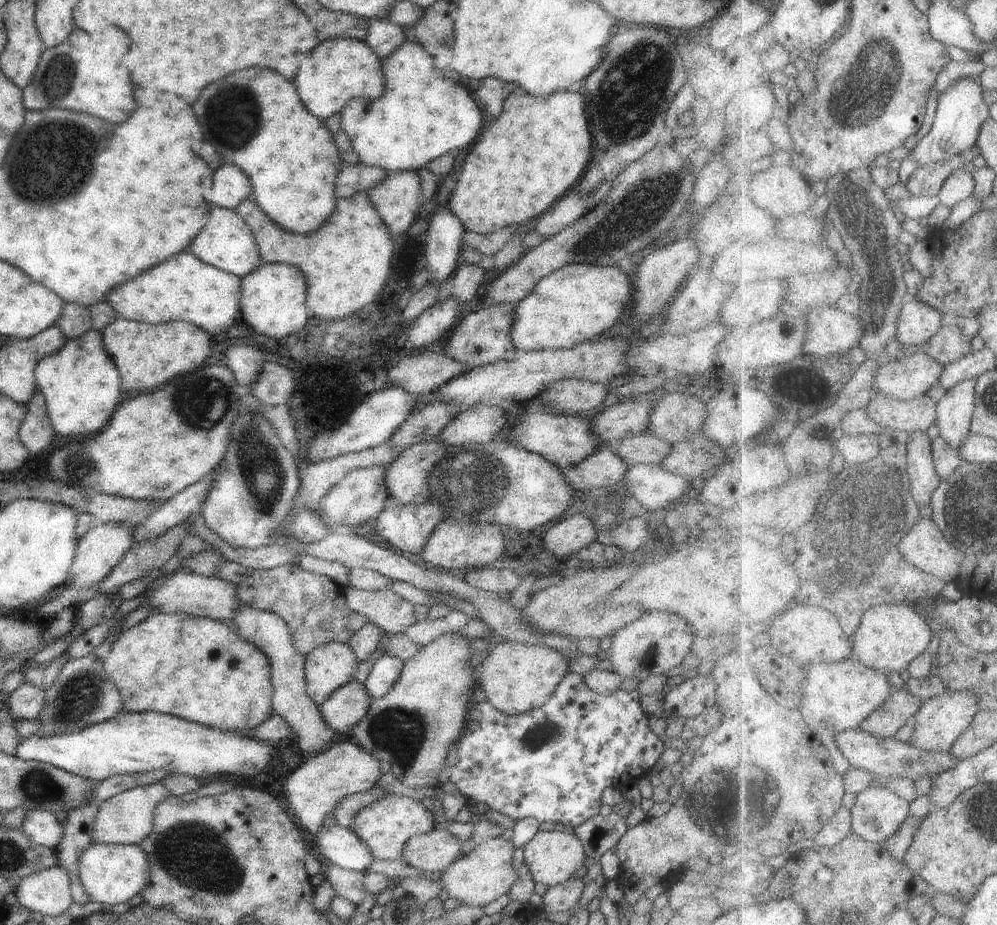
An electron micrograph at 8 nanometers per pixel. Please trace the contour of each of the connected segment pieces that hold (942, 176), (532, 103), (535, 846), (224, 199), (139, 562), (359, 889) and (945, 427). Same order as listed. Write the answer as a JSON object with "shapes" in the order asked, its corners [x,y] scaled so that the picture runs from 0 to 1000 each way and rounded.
{"shapes":[[[[960,169],[953,173],[924,179],[909,202],[917,213],[943,212],[949,196],[957,186],[967,182],[967,175],[963,169]]],[[[518,94],[505,108],[499,128],[483,138],[481,149],[467,169],[448,225],[462,238],[467,250],[477,253],[491,253],[512,243],[528,248],[580,197],[589,183],[594,158],[585,99],[558,98],[546,104]]],[[[541,897],[525,917],[527,931],[537,955],[544,954],[551,959],[565,955],[574,948],[578,941],[586,936],[587,919],[584,909],[576,899]]],[[[227,176],[214,185],[213,201],[205,208],[211,223],[236,226],[244,216],[251,214],[253,200],[246,186]]],[[[184,566],[170,571],[165,577],[134,587],[122,605],[94,634],[100,640],[116,644],[120,634],[162,614],[176,600],[180,586],[190,577]]],[[[331,935],[326,942],[326,950],[335,959],[336,966],[357,979],[370,966],[366,961],[365,946],[366,942],[353,942],[337,935]]],[[[982,409],[964,413],[961,417],[952,421],[950,427],[942,434],[940,458],[944,464],[943,471],[963,486],[969,472],[975,467]]]]}

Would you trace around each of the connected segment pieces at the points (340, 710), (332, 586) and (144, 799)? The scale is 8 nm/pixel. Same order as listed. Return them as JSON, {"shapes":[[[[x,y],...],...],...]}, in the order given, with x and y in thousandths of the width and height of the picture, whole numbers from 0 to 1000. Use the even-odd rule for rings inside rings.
{"shapes":[[[[361,736],[348,737],[321,762],[323,776],[335,791],[350,794],[367,774],[374,756]]],[[[287,609],[272,615],[255,615],[236,634],[241,651],[256,658],[278,664],[290,677],[295,701],[305,710],[327,695],[347,695],[368,670],[348,657],[340,644],[339,631],[325,621],[304,617]]],[[[156,844],[143,851],[128,853],[98,868],[99,875],[96,879],[95,892],[92,898],[92,909],[98,909],[102,912],[140,914],[142,908],[153,896],[153,882],[156,872],[170,859],[173,861],[172,856],[164,850],[164,846]]]]}

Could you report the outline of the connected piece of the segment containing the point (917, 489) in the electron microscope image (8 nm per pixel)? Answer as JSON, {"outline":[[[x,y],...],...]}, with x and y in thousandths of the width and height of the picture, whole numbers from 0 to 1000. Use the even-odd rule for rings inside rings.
{"outline":[[[930,466],[914,468],[912,478],[912,511],[916,520],[916,534],[924,546],[926,558],[934,561],[938,555],[936,536],[946,522],[939,506],[936,478]]]}

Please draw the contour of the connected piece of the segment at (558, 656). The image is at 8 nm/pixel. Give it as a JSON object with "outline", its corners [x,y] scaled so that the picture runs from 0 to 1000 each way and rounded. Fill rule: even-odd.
{"outline":[[[498,692],[493,697],[491,705],[486,706],[486,709],[479,716],[481,733],[478,743],[485,746],[487,757],[506,772],[532,771],[536,765],[543,764],[554,752],[556,745],[571,726],[571,717],[572,712],[562,704],[544,697]]]}

